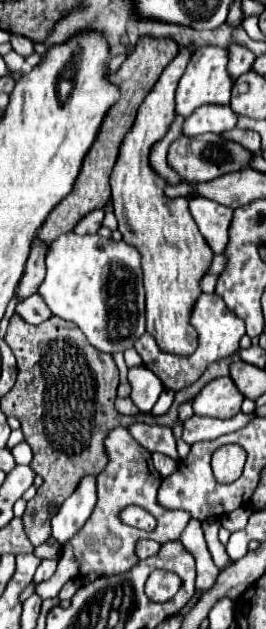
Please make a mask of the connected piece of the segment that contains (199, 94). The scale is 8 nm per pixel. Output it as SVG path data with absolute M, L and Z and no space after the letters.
M205 45L193 55L187 71L183 73L183 77L179 81L177 93L175 93L175 103L177 103L179 115L189 117L201 105L213 105L213 103L229 105L233 77L229 77L229 73L227 73L227 61L229 61L229 49L217 47L217 45Z

